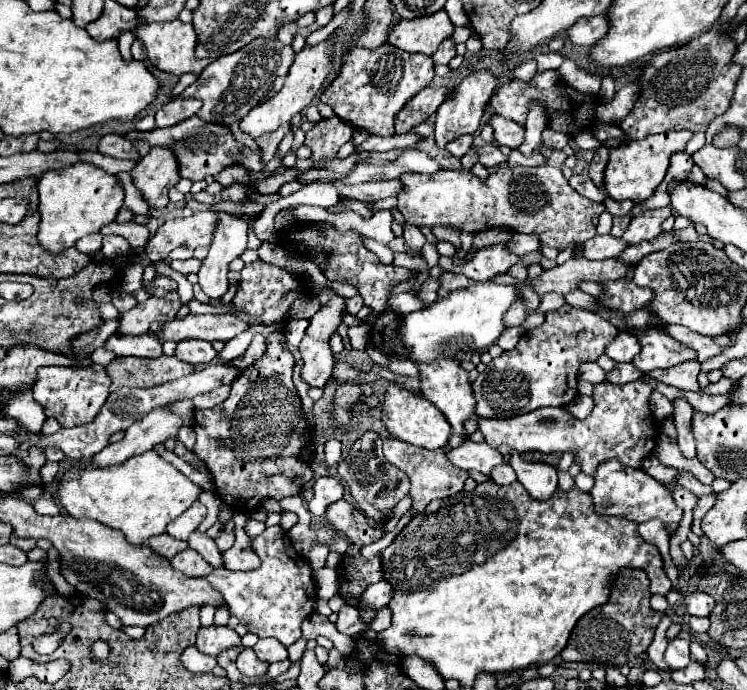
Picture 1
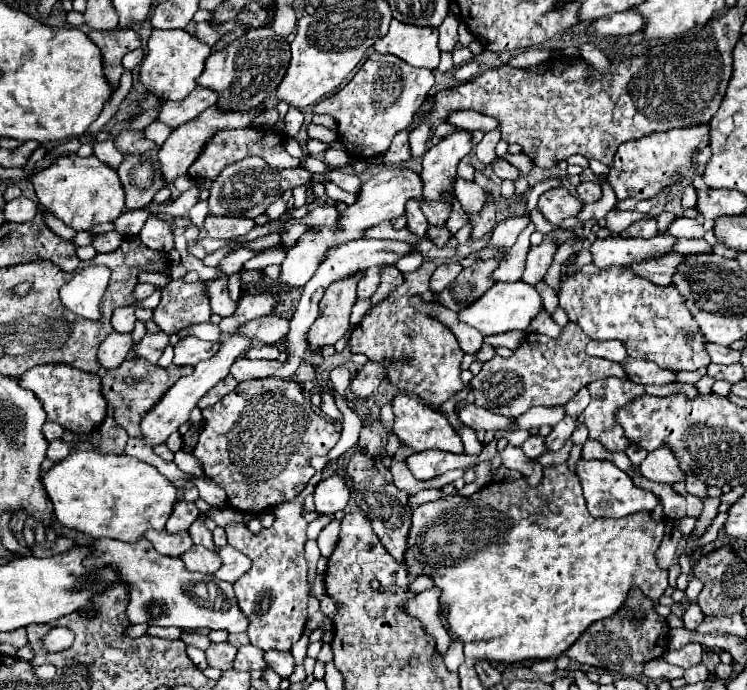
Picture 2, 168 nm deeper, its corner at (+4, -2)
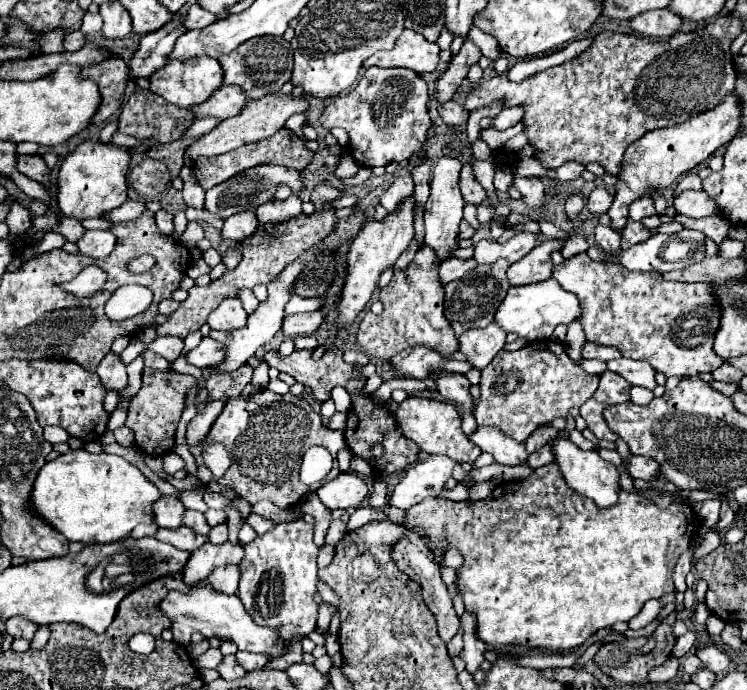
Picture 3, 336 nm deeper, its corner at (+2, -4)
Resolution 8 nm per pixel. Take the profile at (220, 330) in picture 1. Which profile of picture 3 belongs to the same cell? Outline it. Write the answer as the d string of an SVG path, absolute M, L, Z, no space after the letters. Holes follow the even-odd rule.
M304 312L304 314L290 314L282 320L284 336L308 336L312 334L322 322L322 312Z

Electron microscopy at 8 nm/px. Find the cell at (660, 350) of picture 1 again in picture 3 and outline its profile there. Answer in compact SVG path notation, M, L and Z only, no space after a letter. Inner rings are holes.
M584 252L554 266L552 278L578 296L580 324L588 342L620 348L626 358L646 360L666 376L714 372L724 362L712 350L720 308L710 284L668 282L658 272L630 272L620 264L594 262Z

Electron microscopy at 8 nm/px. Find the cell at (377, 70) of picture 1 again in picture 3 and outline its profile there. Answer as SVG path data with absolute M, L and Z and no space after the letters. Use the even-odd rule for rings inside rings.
M372 66L366 70L366 74L360 78L358 86L350 92L338 96L332 100L330 106L324 108L320 114L320 124L330 130L332 126L340 126L350 136L350 154L360 166L386 166L390 162L404 162L412 152L420 148L420 142L424 140L424 134L430 126L428 116L428 86L422 80L418 72L406 70L406 68L380 68Z

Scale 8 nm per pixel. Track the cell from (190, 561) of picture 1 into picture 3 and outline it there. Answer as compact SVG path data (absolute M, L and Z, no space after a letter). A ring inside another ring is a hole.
M206 542L202 548L194 550L188 558L188 564L184 566L184 582L194 584L196 580L204 580L212 574L214 568L224 564L240 564L244 556L244 550L240 544L224 542L220 546Z

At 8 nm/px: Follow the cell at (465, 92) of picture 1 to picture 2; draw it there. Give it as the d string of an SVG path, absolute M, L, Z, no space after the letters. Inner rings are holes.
M454 132L444 136L444 140L436 146L432 146L424 154L424 168L420 172L426 202L440 202L442 194L454 196L454 180L456 180L456 168L458 162L470 154L472 142L470 142L470 132Z

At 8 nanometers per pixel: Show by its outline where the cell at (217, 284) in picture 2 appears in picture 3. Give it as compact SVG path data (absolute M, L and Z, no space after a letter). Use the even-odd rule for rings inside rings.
M240 298L222 300L220 306L208 316L208 324L214 330L236 330L246 324L246 310L242 308Z

